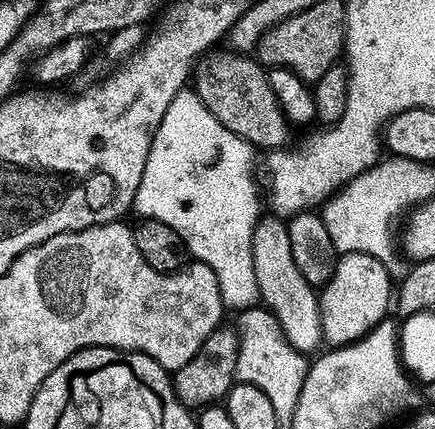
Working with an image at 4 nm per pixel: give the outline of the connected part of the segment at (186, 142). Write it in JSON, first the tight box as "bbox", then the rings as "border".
{"bbox":[134,89,262,312],"border":[[[195,89],[180,90],[178,96],[174,96],[170,108],[166,108],[162,124],[156,126],[156,132],[152,135],[150,152],[146,156],[134,203],[135,213],[140,213],[141,219],[153,218],[178,232],[187,253],[195,261],[205,262],[214,276],[218,276],[224,305],[231,309],[233,306],[236,312],[257,305],[260,296],[254,276],[252,233],[256,221],[262,217],[262,209],[260,198],[256,195],[256,182],[252,179],[252,154],[253,147],[222,125],[212,115],[210,108],[202,104]]]}

